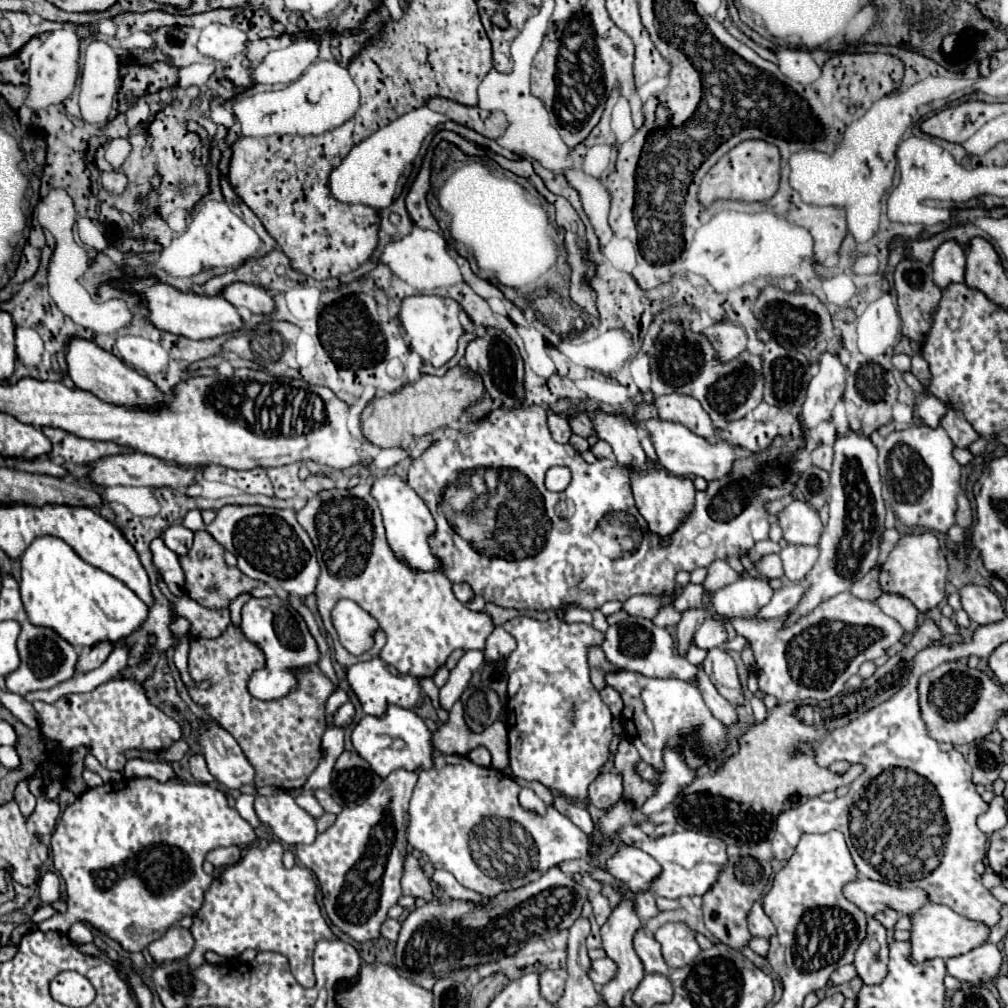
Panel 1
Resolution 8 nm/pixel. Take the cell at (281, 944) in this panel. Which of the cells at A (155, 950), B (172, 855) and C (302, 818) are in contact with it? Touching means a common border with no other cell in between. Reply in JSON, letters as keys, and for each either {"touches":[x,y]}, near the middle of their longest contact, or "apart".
{"A":{"touches":[194,942]},"B":{"touches":[203,898]},"C":{"touches":[279,841]}}

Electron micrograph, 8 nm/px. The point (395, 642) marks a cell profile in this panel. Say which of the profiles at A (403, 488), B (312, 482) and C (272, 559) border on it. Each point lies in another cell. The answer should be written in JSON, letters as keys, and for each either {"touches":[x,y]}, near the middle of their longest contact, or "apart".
{"A":{"touches":[388,542]},"B":{"touches":[324,489]},"C":{"touches":[314,549]}}

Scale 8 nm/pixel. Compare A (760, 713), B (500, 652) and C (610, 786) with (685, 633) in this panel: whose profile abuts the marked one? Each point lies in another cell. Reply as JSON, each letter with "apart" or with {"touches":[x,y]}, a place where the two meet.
{"A":"apart","B":"apart","C":"apart"}

